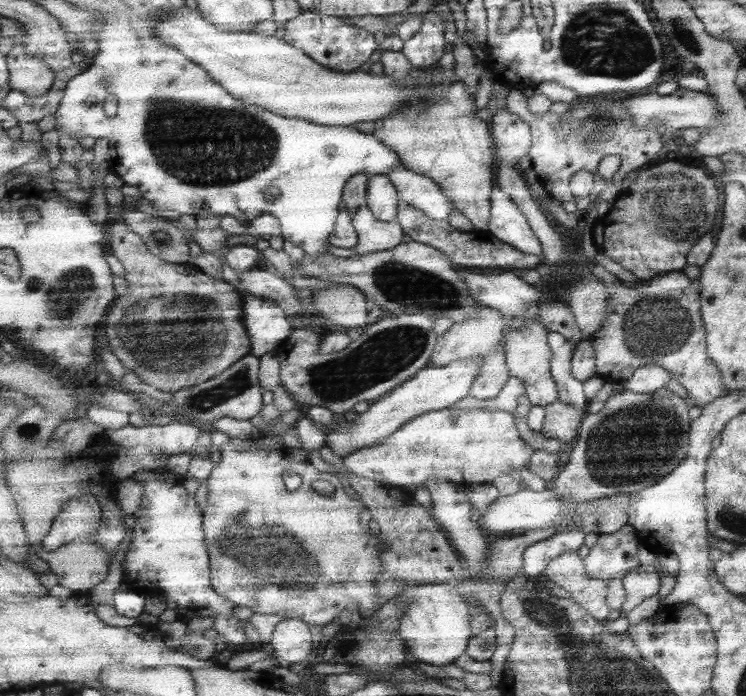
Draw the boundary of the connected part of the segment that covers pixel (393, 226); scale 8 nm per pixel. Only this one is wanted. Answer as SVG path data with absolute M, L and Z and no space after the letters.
M369 204L359 206L353 224L359 232L359 244L355 246L359 256L399 248L405 236L405 230L397 222L379 222Z

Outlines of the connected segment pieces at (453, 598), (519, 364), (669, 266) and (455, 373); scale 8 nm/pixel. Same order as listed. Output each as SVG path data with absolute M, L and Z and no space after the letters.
M427 584L417 588L405 588L397 598L405 616L401 618L399 636L407 642L413 658L431 666L449 666L463 654L467 654L469 644L475 636L471 628L471 602L459 594L457 586L451 584Z
M533 320L529 322L529 326L523 326L517 330L507 326L507 332L505 332L507 368L513 378L525 380L529 402L533 402L533 406L541 406L541 408L547 408L559 400L559 386L551 374L551 362L553 362L555 352L549 344L549 334L551 334L551 330L545 324L533 322Z
M663 160L657 166L641 170L631 182L631 186L615 198L615 206L611 208L611 212L603 216L597 226L593 226L593 244L599 254L607 254L611 260L615 260L621 268L629 270L641 282L653 280L667 272L681 272L687 264L687 252L691 252L697 240L709 234L715 226L719 202L717 198L719 194L715 182L705 174L705 170Z
M459 360L455 364L449 364L445 368L425 368L421 370L413 380L405 382L397 390L389 392L389 396L383 396L381 400L373 402L371 408L359 416L359 420L347 424L347 428L339 428L327 436L327 446L339 456L349 458L351 454L371 448L373 444L379 444L399 432L403 426L407 426L411 420L417 420L419 416L425 416L429 412L449 410L451 406L459 404L461 400L467 400L471 394L473 384L479 380L479 364L481 360Z

